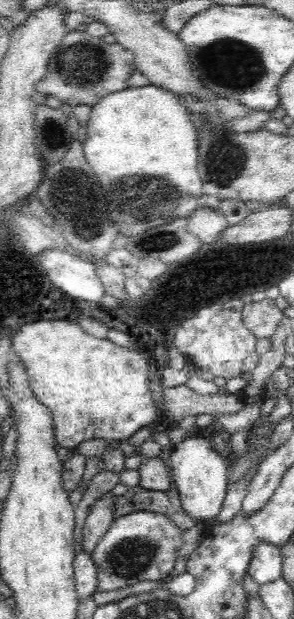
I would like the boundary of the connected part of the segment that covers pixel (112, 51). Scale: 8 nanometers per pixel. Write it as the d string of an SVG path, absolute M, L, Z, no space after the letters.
M70 30L48 61L43 79L38 82L36 91L53 95L69 105L93 107L109 94L128 89L128 79L135 71L135 56L119 43L109 45L93 37L86 31Z

